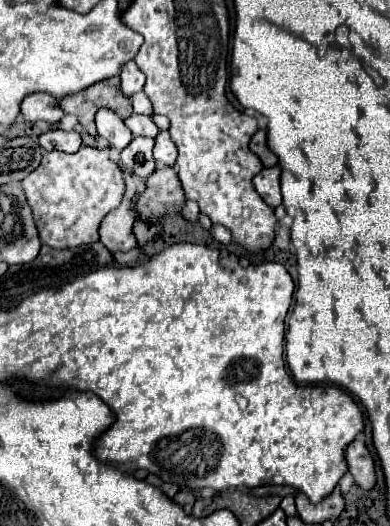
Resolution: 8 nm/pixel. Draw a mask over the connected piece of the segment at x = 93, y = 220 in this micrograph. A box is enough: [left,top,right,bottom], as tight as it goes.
[22,145,124,249]

